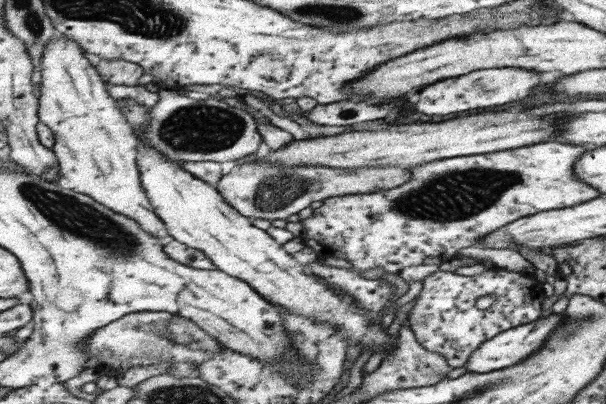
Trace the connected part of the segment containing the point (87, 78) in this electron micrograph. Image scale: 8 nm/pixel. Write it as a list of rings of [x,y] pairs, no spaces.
[[[66,34],[50,40],[42,56],[42,81],[39,95],[39,117],[42,123],[55,132],[54,151],[59,159],[61,187],[90,195],[105,207],[136,219],[150,234],[168,241],[171,236],[164,221],[155,213],[155,208],[143,189],[142,175],[138,164],[138,135],[133,125],[126,119],[118,100],[110,96],[107,83],[96,66],[84,54],[82,46]]]

